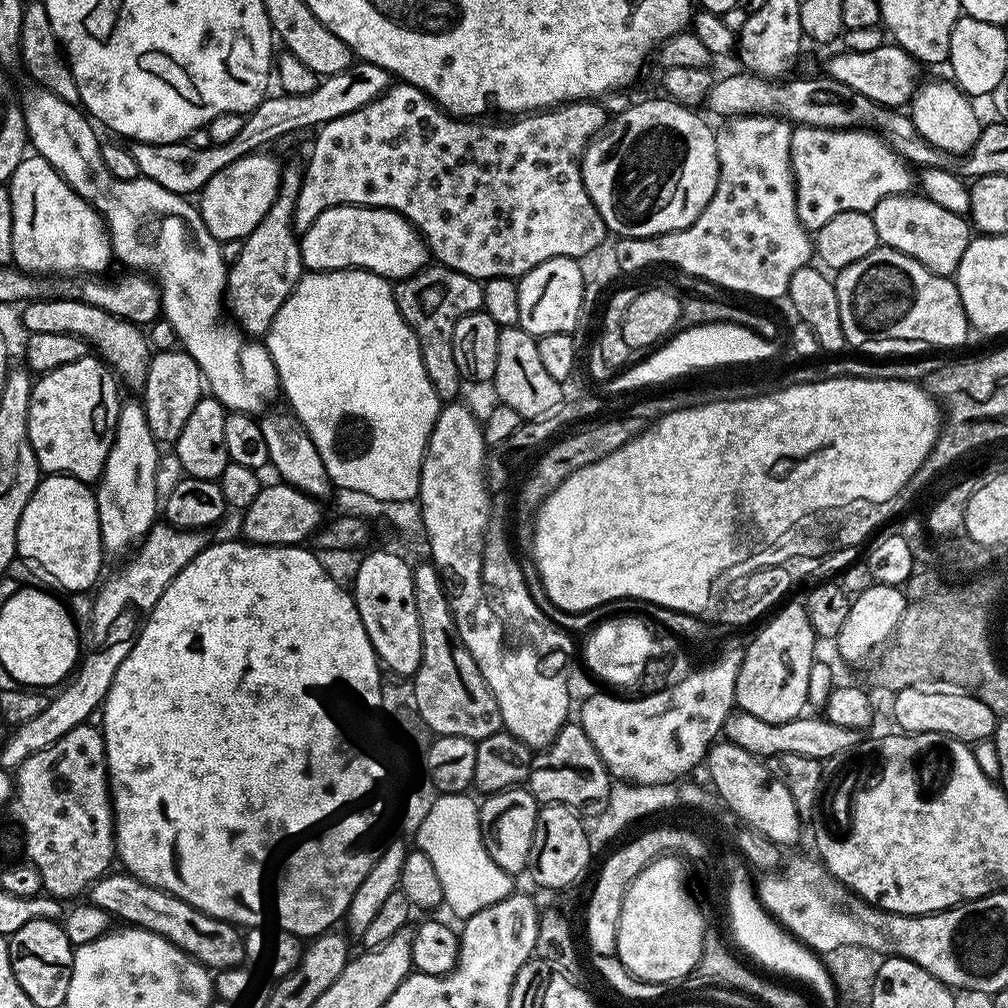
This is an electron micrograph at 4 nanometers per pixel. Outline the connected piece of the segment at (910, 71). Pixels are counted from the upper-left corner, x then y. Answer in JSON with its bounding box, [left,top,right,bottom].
[826,42,922,109]

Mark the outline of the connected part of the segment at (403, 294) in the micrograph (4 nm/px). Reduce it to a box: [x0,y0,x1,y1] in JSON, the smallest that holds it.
[395,266,484,402]

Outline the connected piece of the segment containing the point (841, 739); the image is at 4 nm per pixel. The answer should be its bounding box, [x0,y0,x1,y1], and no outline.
[723,710,862,761]

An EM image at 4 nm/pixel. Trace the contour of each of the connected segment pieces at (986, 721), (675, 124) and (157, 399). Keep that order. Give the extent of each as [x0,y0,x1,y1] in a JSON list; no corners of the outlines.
[[891,686,998,746],[580,98,720,238],[142,348,206,445]]

